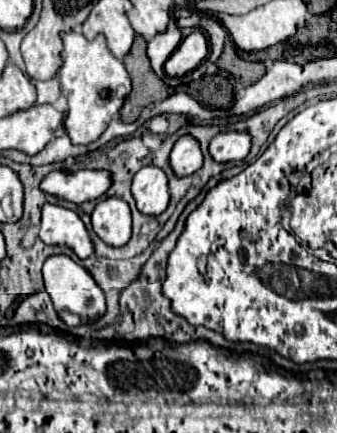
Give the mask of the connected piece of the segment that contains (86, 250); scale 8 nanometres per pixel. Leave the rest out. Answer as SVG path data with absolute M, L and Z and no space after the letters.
M45 203L39 229L39 239L47 245L71 247L79 259L85 259L93 253L93 243L83 221L67 207Z

